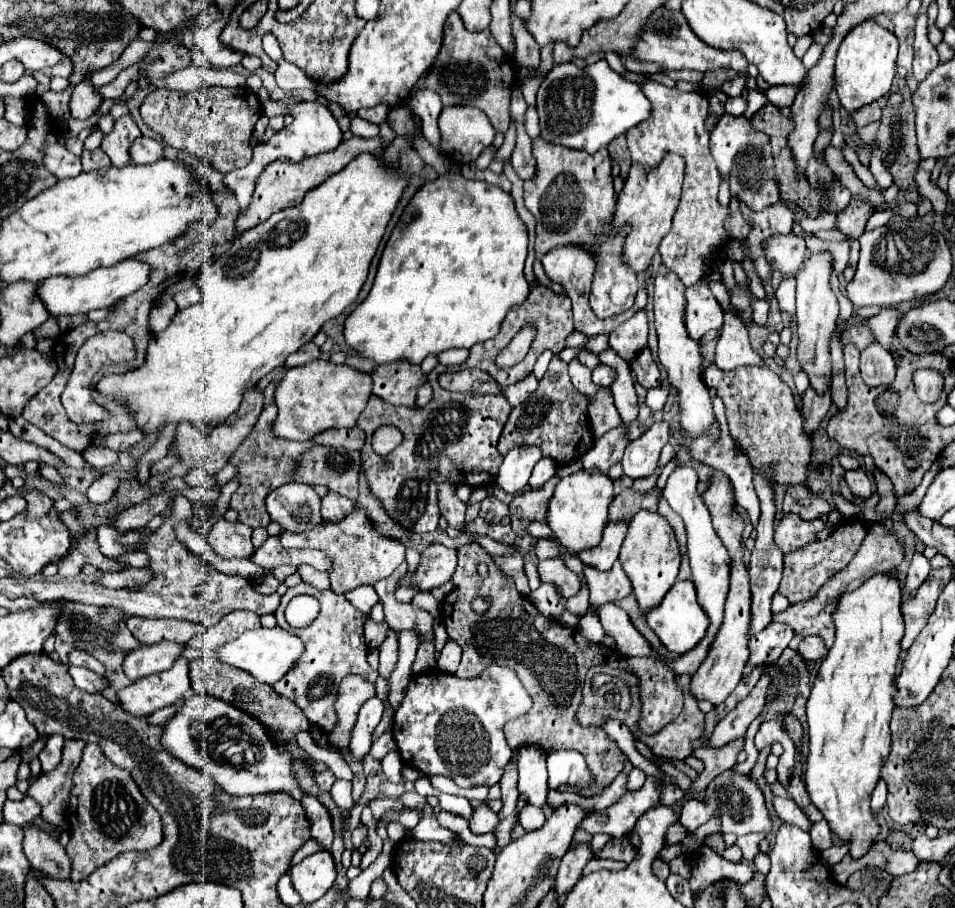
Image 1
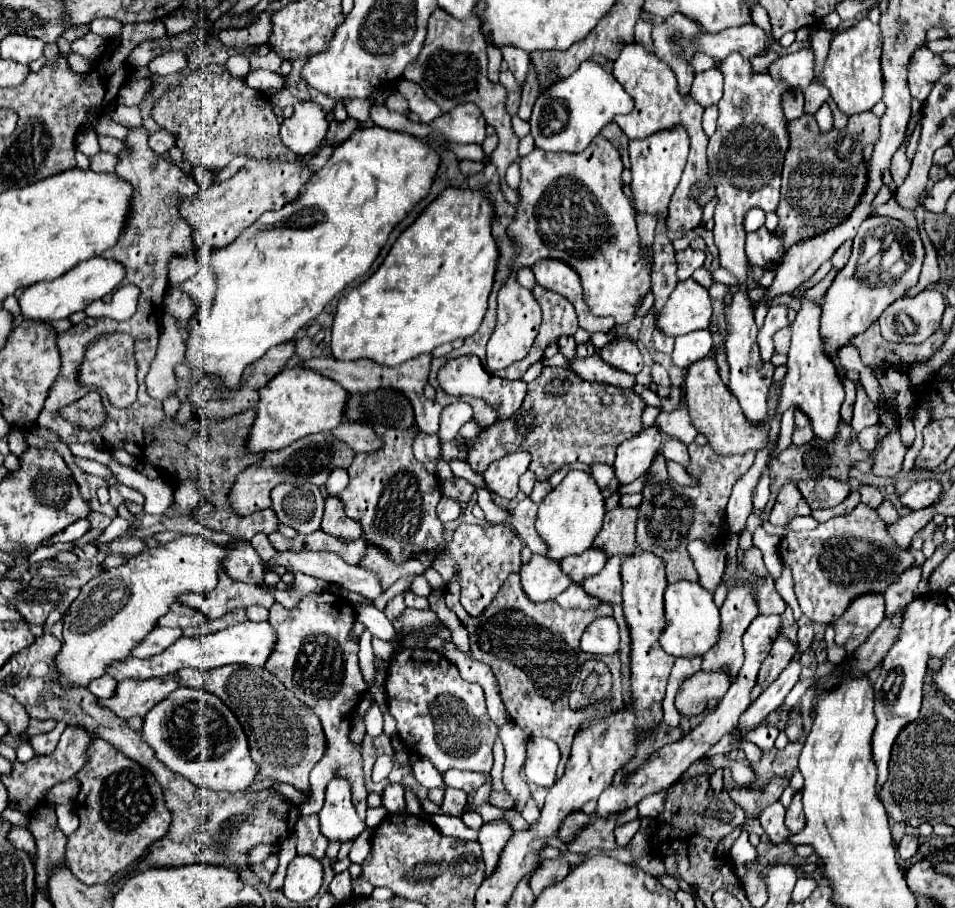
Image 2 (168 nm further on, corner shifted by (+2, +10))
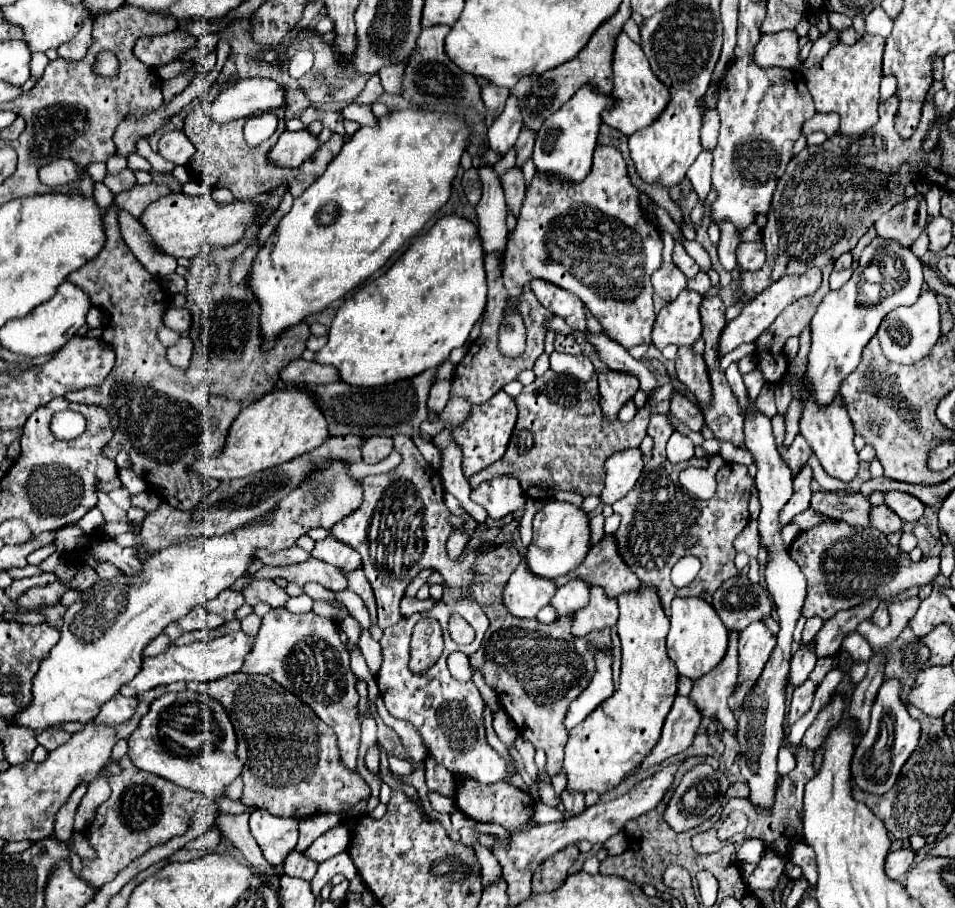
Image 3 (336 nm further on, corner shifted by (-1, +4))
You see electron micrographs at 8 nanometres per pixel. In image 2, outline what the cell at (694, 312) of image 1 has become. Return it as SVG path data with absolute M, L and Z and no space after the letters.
M692 278L678 282L668 302L656 318L656 326L666 336L682 336L694 330L708 328L712 322L712 300L708 290Z

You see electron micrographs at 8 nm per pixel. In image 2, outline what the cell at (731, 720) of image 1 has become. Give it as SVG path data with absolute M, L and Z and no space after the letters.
M781 629L778 632L778 638L774 640L772 644L772 650L768 654L768 658L762 662L762 668L760 668L760 674L758 674L758 682L756 682L756 688L752 690L752 698L760 696L760 692L764 688L768 688L770 680L776 678L788 664L790 660L794 658L794 654L798 652L798 646L794 642L790 642Z

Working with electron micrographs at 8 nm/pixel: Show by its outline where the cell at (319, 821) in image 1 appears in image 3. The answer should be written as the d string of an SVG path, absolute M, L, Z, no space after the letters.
M293 850L289 856L287 856L287 864L285 864L285 874L287 876L297 876L297 878L303 878L303 880L311 880L317 872L317 862L311 862L303 852L299 850Z

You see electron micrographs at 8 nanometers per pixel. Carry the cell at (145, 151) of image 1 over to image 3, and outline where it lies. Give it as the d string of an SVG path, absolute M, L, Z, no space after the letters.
M181 130L165 132L159 140L159 154L173 164L187 164L195 154L193 144L187 142L187 136Z

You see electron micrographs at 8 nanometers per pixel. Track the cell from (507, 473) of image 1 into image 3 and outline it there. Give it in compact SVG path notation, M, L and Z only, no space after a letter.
M499 476L491 482L483 482L471 492L471 500L487 510L491 518L503 518L525 506L527 496L519 486L519 480L511 476Z

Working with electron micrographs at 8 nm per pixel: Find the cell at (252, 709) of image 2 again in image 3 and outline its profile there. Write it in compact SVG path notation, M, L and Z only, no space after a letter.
M229 674L227 678L219 678L215 682L205 684L205 694L215 698L227 710L235 734L237 734L237 754L243 762L243 798L241 802L251 808L265 808L275 816L289 816L289 818L307 818L305 814L341 814L347 806L353 806L365 794L369 794L367 782L359 776L341 766L339 750L337 750L337 736L335 732L319 720L319 716L287 692L281 684L277 684L271 676L263 674Z

